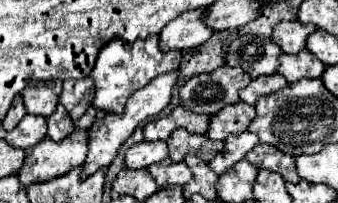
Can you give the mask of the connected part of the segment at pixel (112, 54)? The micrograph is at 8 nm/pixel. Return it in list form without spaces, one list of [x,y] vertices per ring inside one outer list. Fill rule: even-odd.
[[[157,34],[147,36],[143,40],[135,40],[131,48],[125,48],[121,40],[111,40],[105,48],[101,48],[101,58],[97,60],[91,72],[91,78],[95,80],[93,108],[121,114],[133,92],[145,88],[155,76],[175,70],[179,64],[181,64],[181,52],[161,52]]]

